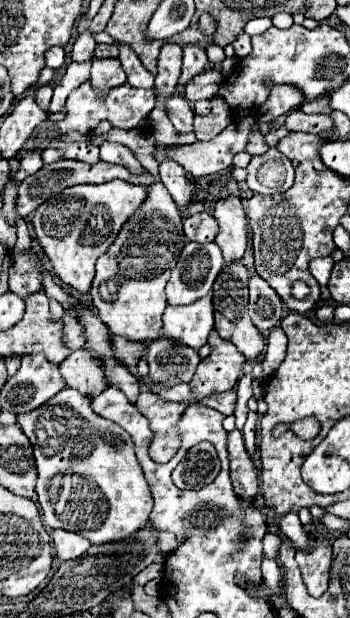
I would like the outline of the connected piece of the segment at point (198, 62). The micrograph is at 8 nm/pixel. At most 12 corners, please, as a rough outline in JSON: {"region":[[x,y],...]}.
{"region":[[197,45],[183,47],[183,73],[177,95],[185,85],[209,67],[207,53]]}

